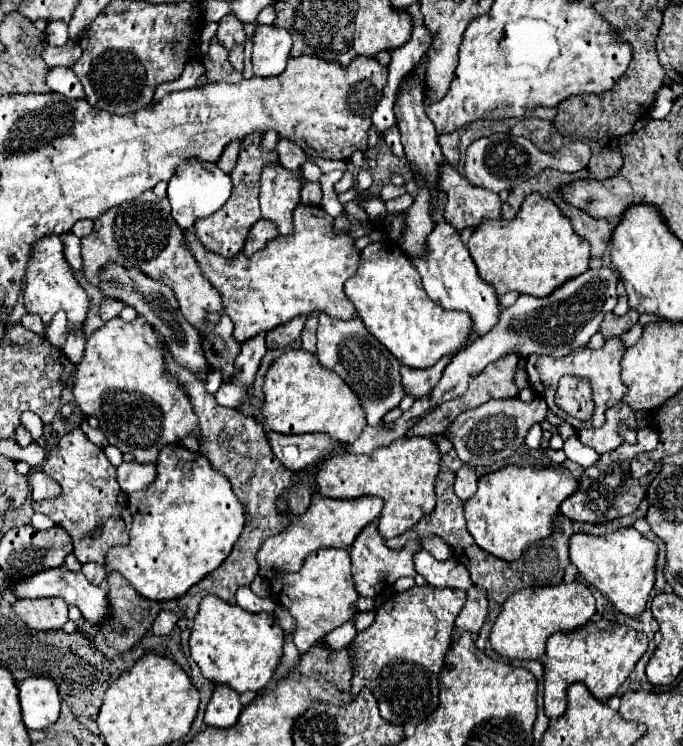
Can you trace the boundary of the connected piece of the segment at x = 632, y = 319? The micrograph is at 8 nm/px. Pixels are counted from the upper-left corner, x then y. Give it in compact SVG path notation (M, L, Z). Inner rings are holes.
M630 310L628 314L624 314L624 316L616 316L616 314L606 314L606 318L604 318L604 322L600 324L600 332L602 332L602 336L606 338L606 340L610 340L610 338L616 338L616 336L622 336L624 332L628 332L636 322L638 322L638 312L634 312L634 310Z

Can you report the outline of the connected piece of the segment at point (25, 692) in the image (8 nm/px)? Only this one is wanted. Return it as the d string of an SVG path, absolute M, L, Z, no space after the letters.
M30 676L20 684L20 708L22 720L32 730L46 730L52 726L60 714L60 696L52 680L42 676Z

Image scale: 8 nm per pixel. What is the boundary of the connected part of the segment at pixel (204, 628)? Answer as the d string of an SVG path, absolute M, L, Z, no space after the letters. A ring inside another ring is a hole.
M216 596L202 598L190 634L190 654L200 666L204 678L228 684L238 694L266 688L282 660L282 644L284 632L272 614L252 614L240 606L226 604Z

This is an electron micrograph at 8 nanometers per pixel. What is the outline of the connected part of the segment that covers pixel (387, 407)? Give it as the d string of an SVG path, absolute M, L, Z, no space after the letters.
M320 314L318 324L318 344L316 344L316 356L324 368L334 370L360 398L366 418L370 426L376 426L386 412L396 408L404 396L402 380L400 380L400 362L382 346L370 332L366 332L366 326L360 318L352 320L336 320L326 314Z

